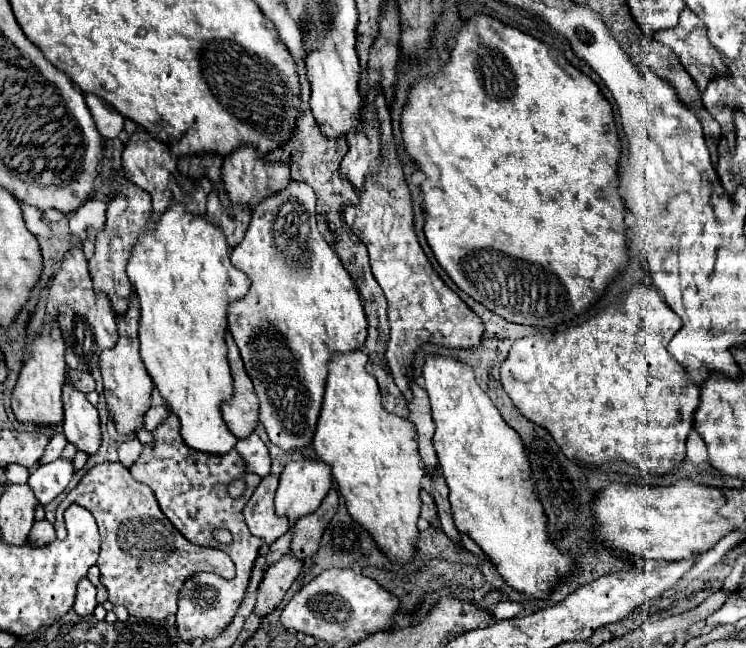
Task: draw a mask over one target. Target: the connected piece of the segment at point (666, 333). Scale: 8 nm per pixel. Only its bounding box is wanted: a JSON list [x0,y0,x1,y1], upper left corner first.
[501,283,699,475]

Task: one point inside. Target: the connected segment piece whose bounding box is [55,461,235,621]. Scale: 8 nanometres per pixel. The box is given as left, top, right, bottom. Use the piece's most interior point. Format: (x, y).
(144, 561)

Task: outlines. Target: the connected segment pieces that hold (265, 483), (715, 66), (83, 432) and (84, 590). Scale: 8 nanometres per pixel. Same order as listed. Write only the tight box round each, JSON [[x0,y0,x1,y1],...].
[[243,475,289,545],[653,9,729,91],[63,383,101,455],[73,579,97,617]]

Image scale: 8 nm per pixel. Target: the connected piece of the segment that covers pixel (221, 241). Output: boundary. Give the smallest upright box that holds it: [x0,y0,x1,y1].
[127,203,251,455]

